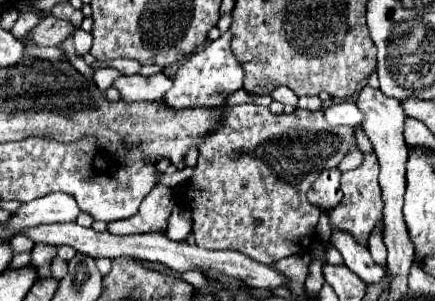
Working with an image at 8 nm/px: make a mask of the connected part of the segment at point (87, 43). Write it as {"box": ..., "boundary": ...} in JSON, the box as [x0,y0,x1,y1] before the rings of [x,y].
{"box":[73,29,91,55],"boundary":[[[77,29],[73,33],[73,39],[75,39],[75,49],[77,49],[77,55],[83,55],[91,49],[91,35],[85,33],[83,29]]]}

